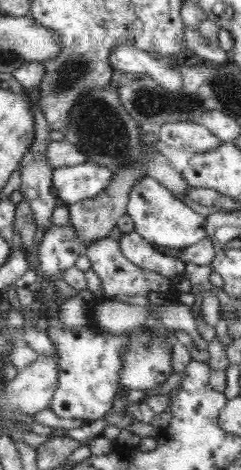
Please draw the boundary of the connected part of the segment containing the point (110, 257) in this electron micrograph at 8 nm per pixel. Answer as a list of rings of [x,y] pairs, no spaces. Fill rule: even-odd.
[[[110,236],[100,238],[92,244],[85,244],[85,254],[92,263],[91,269],[100,277],[102,281],[102,298],[115,298],[122,295],[142,295],[147,297],[153,291],[157,293],[168,293],[174,287],[172,278],[162,276],[158,272],[152,270],[144,270],[138,268],[128,258],[124,257],[120,250],[118,240],[114,240]]]

